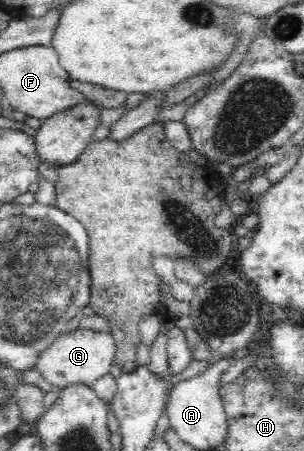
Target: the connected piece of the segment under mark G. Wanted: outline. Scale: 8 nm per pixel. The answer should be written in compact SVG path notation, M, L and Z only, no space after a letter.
M87 328L65 330L43 352L39 353L33 368L42 374L42 377L59 390L74 384L91 385L109 373L114 362L115 341L112 333L95 332Z

